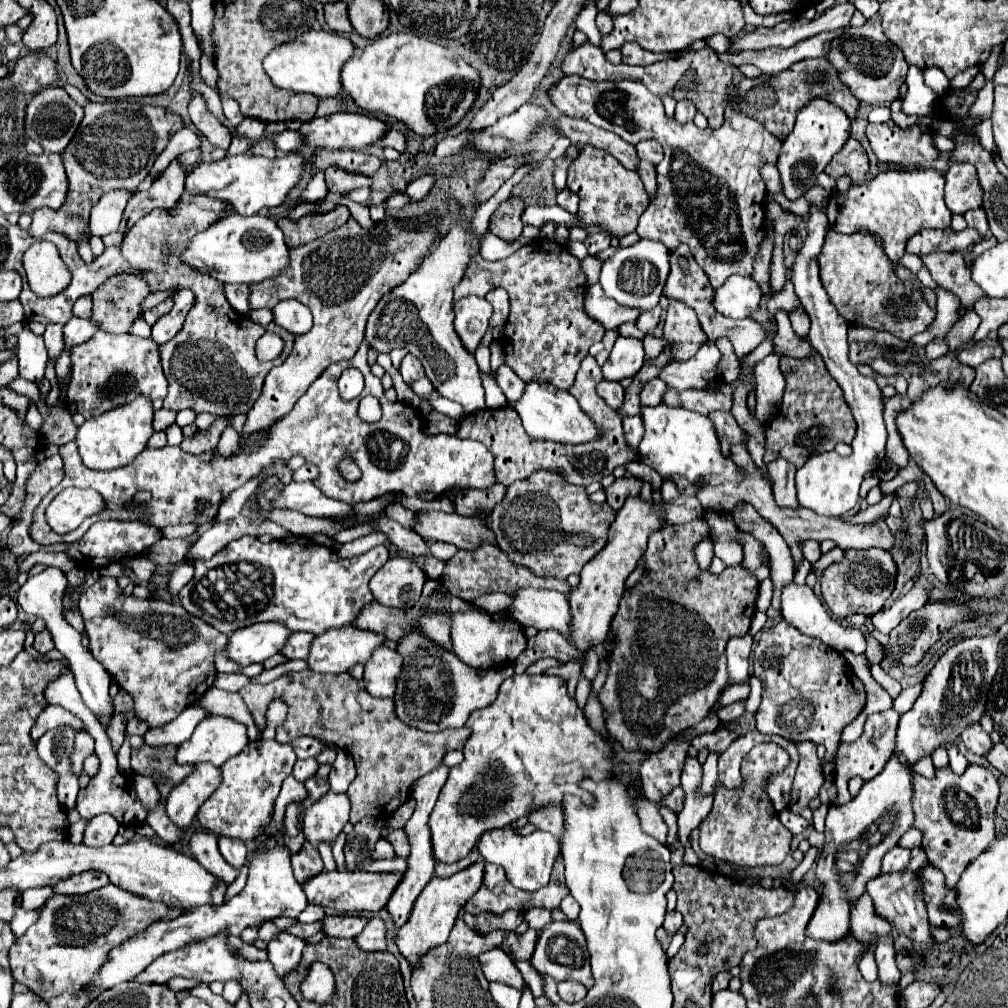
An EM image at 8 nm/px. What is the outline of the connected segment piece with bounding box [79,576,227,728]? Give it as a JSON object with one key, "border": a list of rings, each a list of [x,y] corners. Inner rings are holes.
{"border":[[[105,576],[81,594],[79,612],[91,640],[91,654],[133,696],[135,716],[151,728],[175,720],[211,688],[215,680],[213,652],[225,648],[227,636],[189,616],[179,604],[125,596],[117,578]]]}

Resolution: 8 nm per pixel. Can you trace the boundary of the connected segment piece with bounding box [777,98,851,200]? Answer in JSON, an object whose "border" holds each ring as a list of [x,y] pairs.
{"border":[[[811,100],[807,108],[801,108],[797,114],[797,122],[793,132],[783,140],[783,146],[779,150],[777,158],[777,170],[781,176],[783,194],[787,200],[801,198],[811,186],[817,184],[817,176],[825,170],[829,160],[837,150],[843,148],[843,144],[849,140],[849,128],[851,122],[835,104],[829,104],[827,100]]]}

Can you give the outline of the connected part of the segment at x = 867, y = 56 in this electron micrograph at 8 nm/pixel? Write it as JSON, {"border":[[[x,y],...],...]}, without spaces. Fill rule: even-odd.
{"border":[[[877,12],[873,18],[865,22],[865,26],[859,28],[847,28],[845,36],[833,40],[833,50],[827,56],[831,64],[839,70],[841,80],[849,84],[851,92],[861,100],[869,104],[891,104],[893,100],[901,98],[899,88],[907,78],[907,62],[903,52],[885,36],[881,28],[881,14]]]}

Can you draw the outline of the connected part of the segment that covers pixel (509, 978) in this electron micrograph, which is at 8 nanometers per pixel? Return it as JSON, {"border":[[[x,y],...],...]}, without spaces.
{"border":[[[493,948],[491,952],[483,952],[479,954],[479,964],[481,964],[481,972],[489,982],[503,982],[507,986],[513,986],[517,990],[523,988],[523,978],[519,974],[519,970],[515,968],[515,964],[509,960],[509,956],[499,950]]]}

